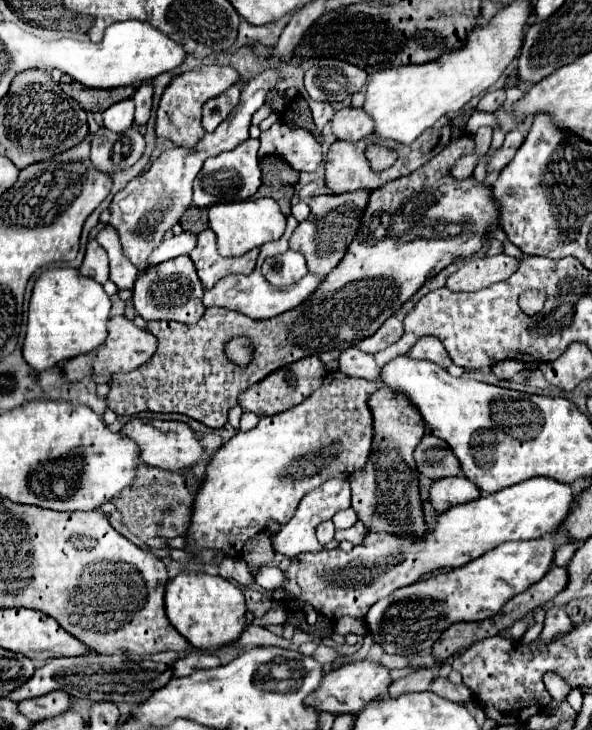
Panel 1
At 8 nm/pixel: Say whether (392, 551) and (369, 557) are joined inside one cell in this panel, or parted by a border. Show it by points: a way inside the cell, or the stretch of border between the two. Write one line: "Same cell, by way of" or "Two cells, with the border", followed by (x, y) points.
Same cell, by way of (380, 551)

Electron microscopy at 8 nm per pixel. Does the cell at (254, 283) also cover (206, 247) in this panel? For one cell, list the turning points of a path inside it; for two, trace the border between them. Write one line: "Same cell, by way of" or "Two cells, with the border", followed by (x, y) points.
Two cells, with the border (205, 290), (211, 289), (221, 278), (227, 277), (228, 275), (252, 273), (252, 271), (254, 271), (255, 269), (257, 258), (259, 256), (259, 248)

